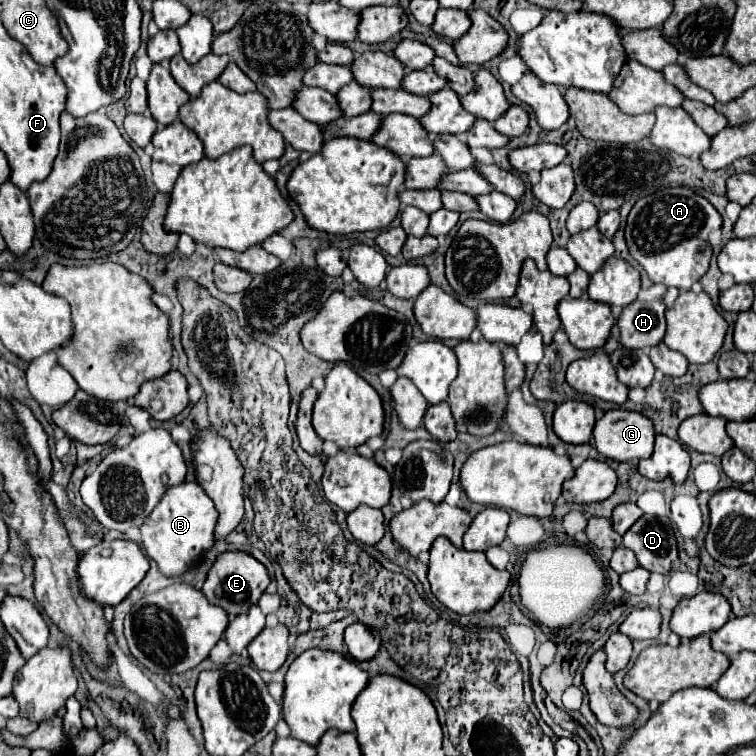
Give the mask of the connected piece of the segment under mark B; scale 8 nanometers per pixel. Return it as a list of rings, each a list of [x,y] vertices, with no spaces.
[[[182,482],[164,492],[152,514],[142,524],[142,546],[146,554],[156,560],[166,576],[178,576],[186,572],[198,558],[208,552],[214,544],[218,512],[210,496],[200,488],[198,482]]]

